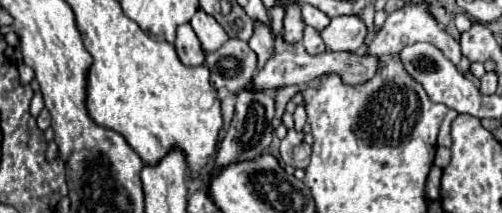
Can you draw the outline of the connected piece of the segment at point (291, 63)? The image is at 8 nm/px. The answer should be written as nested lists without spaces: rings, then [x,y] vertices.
[[[277,41],[275,55],[267,61],[267,65],[255,73],[251,79],[253,89],[279,89],[285,85],[301,85],[309,83],[323,75],[339,75],[345,85],[359,85],[367,83],[375,73],[379,71],[379,57],[369,53],[353,53],[353,51],[327,51],[321,55],[309,55],[301,43],[299,45],[285,45],[283,41]]]

